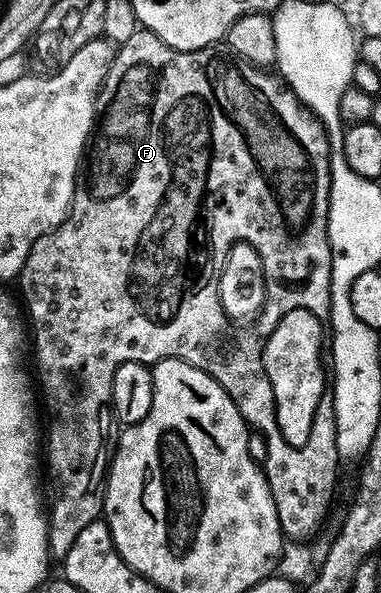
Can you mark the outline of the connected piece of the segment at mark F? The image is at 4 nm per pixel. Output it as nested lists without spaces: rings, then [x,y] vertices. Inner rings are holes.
[[[144,29],[138,30],[136,35],[127,37],[127,41],[123,44],[120,44],[120,46],[116,48],[113,57],[113,63],[109,67],[110,76],[113,76],[116,79],[117,75],[117,88],[115,88],[113,91],[114,97],[117,99],[133,99],[136,96],[143,97],[145,98],[145,103],[149,107],[149,109],[145,112],[144,109],[141,107],[121,107],[120,103],[115,101],[110,105],[109,108],[106,109],[105,116],[103,116],[102,119],[100,116],[99,128],[96,132],[95,138],[92,140],[91,143],[91,155],[93,151],[93,160],[91,160],[89,163],[89,180],[87,180],[86,183],[84,180],[84,182],[82,182],[80,186],[78,186],[77,190],[73,192],[73,202],[70,203],[69,213],[65,216],[65,219],[62,220],[61,225],[59,227],[53,228],[53,230],[50,231],[48,235],[40,235],[39,238],[35,241],[35,245],[31,245],[31,253],[27,253],[27,257],[25,258],[25,264],[22,265],[21,274],[19,276],[19,284],[21,283],[21,291],[23,294],[25,294],[26,304],[24,303],[24,306],[27,308],[28,318],[31,320],[31,323],[31,318],[33,318],[34,323],[34,327],[33,323],[31,327],[31,343],[34,343],[34,345],[37,346],[37,367],[39,370],[41,370],[41,383],[39,379],[39,387],[40,390],[43,392],[44,406],[46,403],[46,405],[49,406],[50,413],[53,414],[53,420],[51,420],[49,423],[49,431],[47,427],[47,447],[49,443],[49,471],[51,474],[53,474],[54,485],[57,486],[57,500],[54,501],[53,511],[51,507],[51,514],[48,516],[49,550],[54,560],[64,560],[66,553],[68,553],[71,549],[71,545],[75,545],[75,537],[79,537],[79,533],[83,533],[83,529],[87,529],[87,525],[98,522],[98,520],[100,520],[103,515],[103,508],[105,505],[105,482],[107,479],[107,464],[110,462],[111,459],[110,448],[105,448],[105,442],[107,442],[109,439],[111,381],[115,377],[115,369],[119,369],[119,365],[123,365],[124,363],[143,363],[146,365],[152,365],[159,362],[161,359],[165,359],[165,335],[161,335],[161,339],[157,339],[157,326],[149,323],[149,320],[145,320],[142,319],[142,317],[139,317],[139,313],[135,311],[135,307],[133,307],[133,303],[129,301],[129,297],[127,297],[127,295],[155,295],[155,291],[153,291],[153,289],[157,289],[157,287],[159,287],[159,283],[161,283],[161,281],[165,281],[165,275],[167,275],[167,269],[169,269],[169,267],[175,267],[175,269],[177,269],[177,285],[175,285],[175,279],[171,279],[171,285],[169,285],[169,293],[171,293],[171,289],[179,289],[179,293],[181,295],[203,295],[203,293],[207,295],[207,287],[203,287],[203,285],[199,283],[199,281],[201,281],[201,277],[205,275],[205,271],[203,271],[203,269],[199,267],[199,261],[203,261],[203,263],[205,263],[205,257],[197,257],[197,243],[205,243],[205,239],[201,239],[201,237],[204,235],[213,235],[218,237],[224,234],[226,236],[235,237],[239,241],[247,241],[247,245],[255,245],[255,253],[259,253],[261,255],[261,264],[263,265],[263,273],[265,274],[265,306],[261,308],[259,314],[256,316],[257,320],[259,320],[260,323],[273,323],[275,325],[275,321],[280,321],[280,319],[283,318],[285,314],[291,312],[289,307],[285,307],[285,303],[281,303],[281,293],[296,293],[297,303],[301,303],[299,309],[309,310],[310,313],[314,313],[314,311],[321,311],[318,318],[322,321],[328,320],[329,318],[329,290],[331,289],[331,277],[333,276],[333,274],[331,273],[331,249],[329,248],[329,186],[331,185],[331,181],[333,180],[333,178],[331,178],[329,175],[329,137],[325,133],[325,126],[321,124],[321,120],[313,114],[313,110],[311,110],[311,108],[305,106],[305,104],[302,103],[299,96],[297,96],[296,93],[291,90],[291,88],[289,88],[289,84],[278,78],[276,74],[273,74],[273,76],[268,75],[269,73],[270,72],[268,70],[258,67],[256,63],[246,59],[245,56],[236,55],[235,52],[229,50],[228,46],[214,45],[211,47],[204,47],[203,49],[199,49],[198,51],[180,51],[179,49],[175,49],[171,45],[167,45],[162,39],[160,39],[160,37],[156,35],[155,32],[147,31]],[[261,150],[265,150],[265,163],[267,166],[269,166],[269,168],[265,168],[264,165],[261,164],[259,160],[257,160],[256,154]],[[265,178],[271,183],[272,187],[275,189],[277,198],[271,191],[268,183],[265,181]],[[279,205],[286,208],[286,211],[290,213],[292,225],[298,225],[298,223],[303,223],[309,226],[307,254],[313,258],[313,261],[307,260],[304,248],[302,246],[294,246],[289,243],[288,240],[283,239],[283,237],[286,237],[286,234],[283,234],[283,229],[281,229],[281,225],[279,225],[279,215],[277,215],[277,207]],[[179,263],[183,263],[185,271],[179,271]]]

